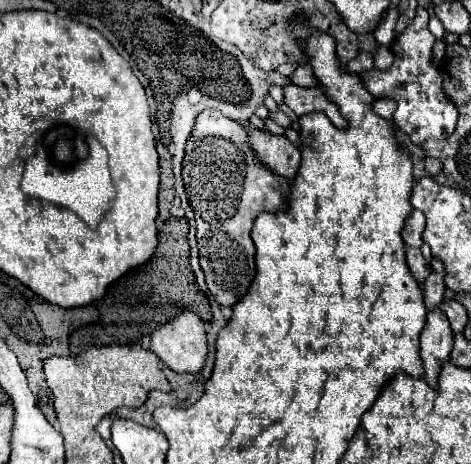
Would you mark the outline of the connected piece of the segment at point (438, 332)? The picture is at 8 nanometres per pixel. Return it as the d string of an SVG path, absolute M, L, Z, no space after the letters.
M438 307L428 311L426 327L420 335L420 357L426 371L424 381L434 389L440 367L448 363L452 345L454 345L454 333L450 329L448 317L444 317L444 313L440 313Z

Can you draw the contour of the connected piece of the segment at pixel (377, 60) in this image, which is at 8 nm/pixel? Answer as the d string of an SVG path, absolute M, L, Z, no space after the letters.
M380 45L374 55L374 67L380 70L388 69L394 61L394 53L391 48Z

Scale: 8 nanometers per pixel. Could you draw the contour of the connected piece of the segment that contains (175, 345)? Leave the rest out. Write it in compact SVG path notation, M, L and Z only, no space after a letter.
M188 309L180 311L174 319L170 319L168 323L164 323L152 331L150 349L160 357L160 361L164 365L168 365L176 373L198 373L204 367L204 359L208 353L206 331L204 331L202 319Z

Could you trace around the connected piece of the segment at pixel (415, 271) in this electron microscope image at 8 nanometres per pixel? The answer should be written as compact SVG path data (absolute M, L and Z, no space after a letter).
M414 247L406 249L406 259L408 259L408 267L410 267L412 275L416 277L416 281L418 283L424 283L426 277L430 275L430 271L432 271L428 259L422 255L420 249L414 249Z

